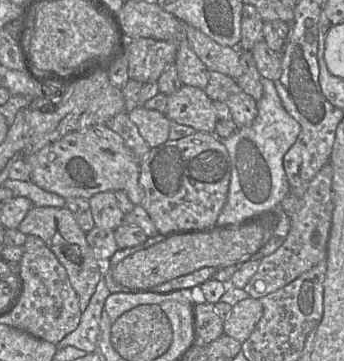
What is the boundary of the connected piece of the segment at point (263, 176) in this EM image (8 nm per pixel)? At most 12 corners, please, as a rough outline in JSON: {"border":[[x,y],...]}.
{"border":[[273,80],[249,126],[220,138],[231,159],[217,225],[274,210],[301,126]]}

